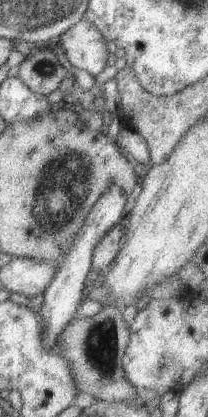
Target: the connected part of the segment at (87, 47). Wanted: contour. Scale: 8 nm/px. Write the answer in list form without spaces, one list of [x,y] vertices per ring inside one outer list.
[[[85,18],[64,32],[59,42],[72,66],[86,70],[94,78],[106,68],[111,55],[107,40]]]

